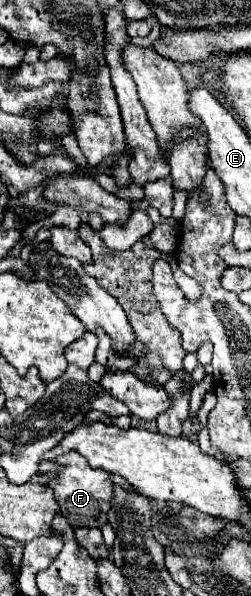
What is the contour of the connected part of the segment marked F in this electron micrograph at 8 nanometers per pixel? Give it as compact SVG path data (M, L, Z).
M68 451L58 457L54 457L54 463L58 465L56 479L50 481L50 487L54 491L54 499L60 507L60 513L68 519L72 527L100 527L106 523L106 515L110 511L110 499L112 499L112 487L110 475L102 469L92 469L86 459L78 451Z

